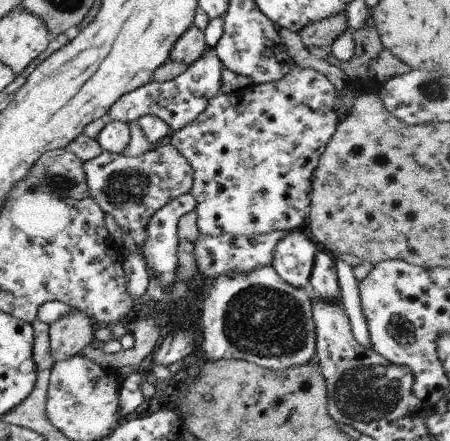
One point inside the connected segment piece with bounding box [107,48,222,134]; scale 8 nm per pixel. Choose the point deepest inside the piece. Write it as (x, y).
(175, 103)

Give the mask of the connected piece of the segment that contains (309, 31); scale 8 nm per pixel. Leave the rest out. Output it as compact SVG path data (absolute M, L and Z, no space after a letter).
M344 12L307 24L298 32L303 46L317 46L323 49L337 42L337 36L349 29Z

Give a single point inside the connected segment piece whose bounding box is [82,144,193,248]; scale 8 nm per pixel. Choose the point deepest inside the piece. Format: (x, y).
(130, 189)

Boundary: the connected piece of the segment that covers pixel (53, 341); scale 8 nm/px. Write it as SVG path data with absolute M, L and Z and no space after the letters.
M70 308L70 314L48 325L48 352L53 364L62 362L93 342L95 327L85 314Z

